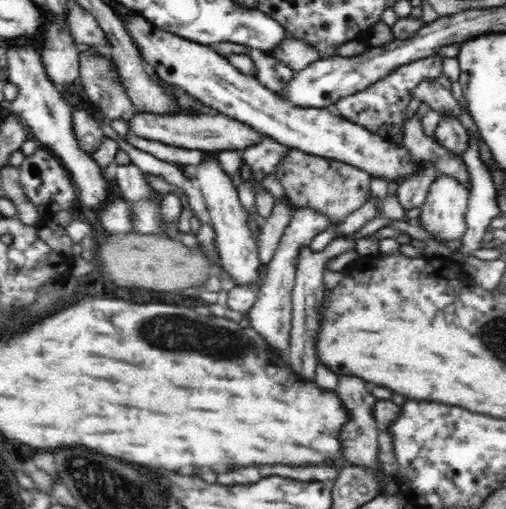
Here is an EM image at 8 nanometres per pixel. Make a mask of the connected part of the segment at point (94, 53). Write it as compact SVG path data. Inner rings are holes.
M82 48L79 65L79 78L92 107L109 121L124 120L129 128L129 122L138 110L117 79L119 75L112 68L112 58L104 50Z

